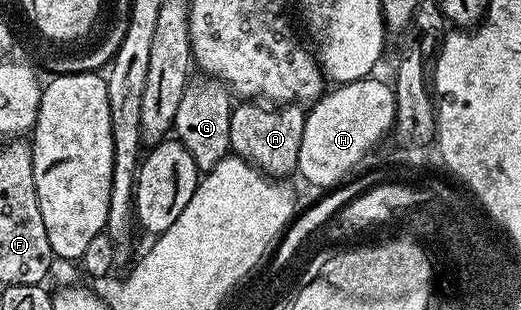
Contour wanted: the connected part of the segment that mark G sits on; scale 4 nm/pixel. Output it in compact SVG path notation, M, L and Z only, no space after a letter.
M211 76L193 77L182 93L174 127L175 137L184 145L186 152L194 156L197 171L207 172L214 169L223 158L229 157L230 116L234 105L233 95L223 82Z

